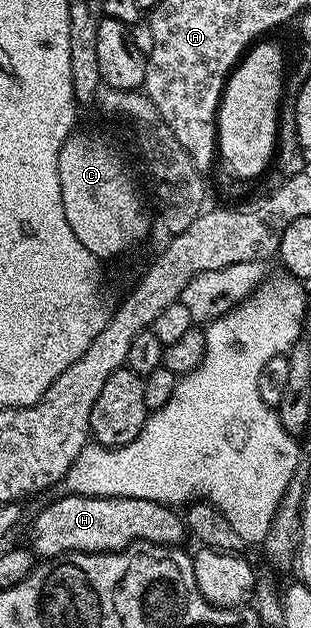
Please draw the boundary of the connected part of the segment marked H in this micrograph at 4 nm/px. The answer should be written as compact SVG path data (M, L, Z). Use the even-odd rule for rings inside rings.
M64 495L51 501L29 528L27 544L38 558L64 556L67 552L121 552L140 540L177 546L187 536L182 513L168 504L126 496Z

